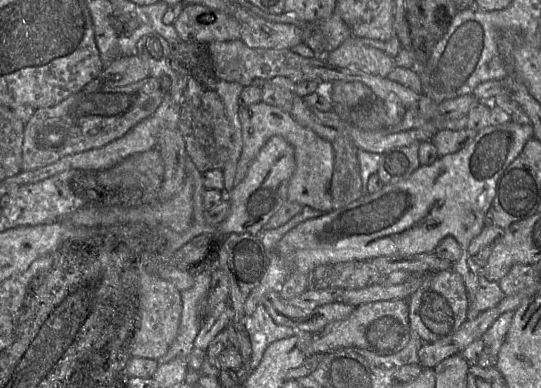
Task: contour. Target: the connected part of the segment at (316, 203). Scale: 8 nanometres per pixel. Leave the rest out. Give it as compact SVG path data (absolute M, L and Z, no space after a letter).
M262 101L249 106L241 106L239 116L242 125L243 147L234 179L235 185L246 177L251 163L263 145L272 136L282 136L293 147L296 162L294 173L288 184L287 200L324 213L331 211L333 208L329 186L334 167L334 151L331 142L299 124L288 112Z

